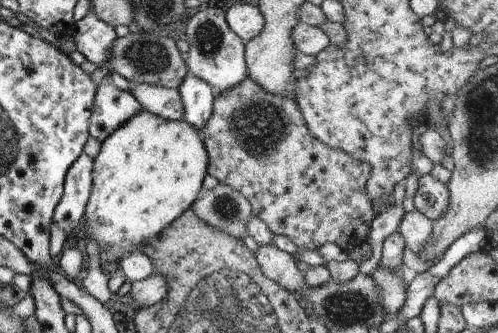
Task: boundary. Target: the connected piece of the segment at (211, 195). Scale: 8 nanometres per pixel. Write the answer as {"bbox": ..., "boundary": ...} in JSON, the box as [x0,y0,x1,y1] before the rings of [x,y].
{"bbox":[190,185,252,239],"boundary":[[[228,185],[202,190],[190,208],[207,225],[239,239],[246,235],[245,224],[252,217],[249,202]]]}

